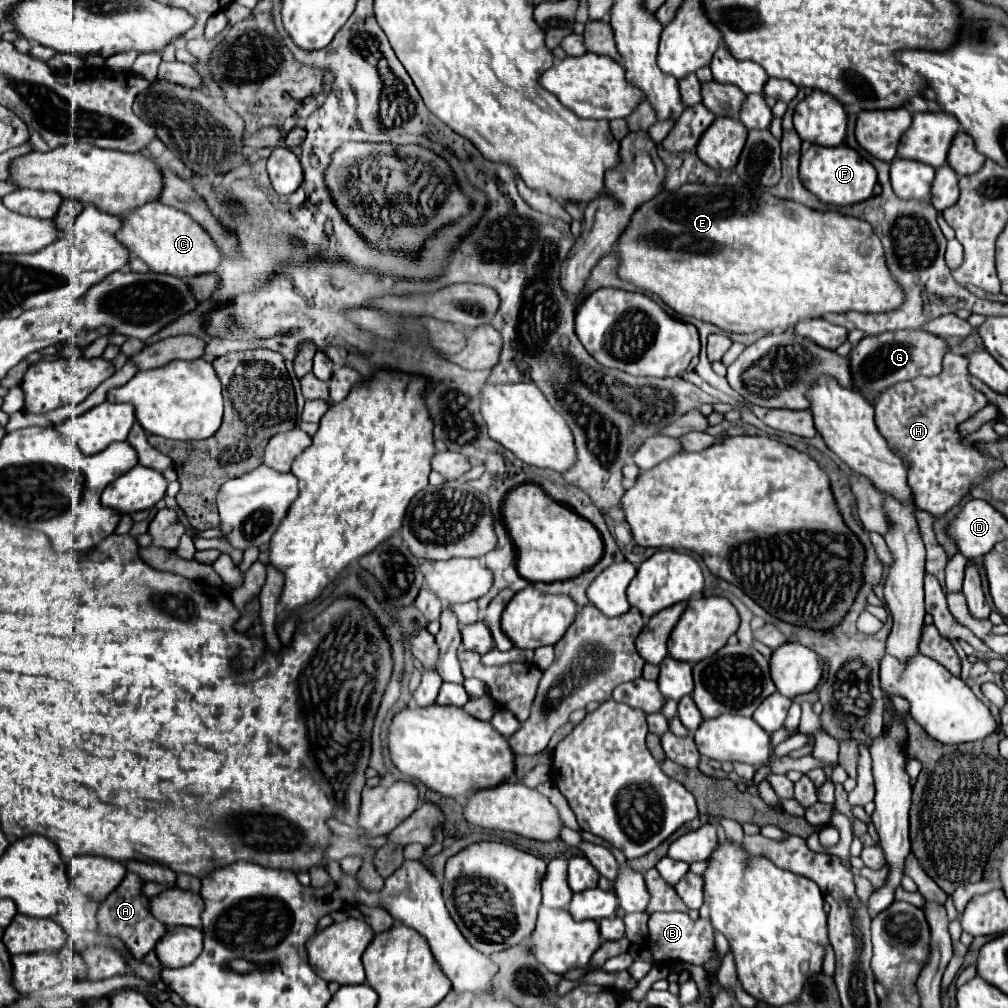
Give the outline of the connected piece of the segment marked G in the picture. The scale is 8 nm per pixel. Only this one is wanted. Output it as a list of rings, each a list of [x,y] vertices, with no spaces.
[[[895,330],[877,336],[865,336],[851,352],[851,372],[855,386],[871,398],[871,394],[889,388],[891,384],[911,380],[915,376],[937,376],[943,356],[951,352],[945,338],[925,330]]]

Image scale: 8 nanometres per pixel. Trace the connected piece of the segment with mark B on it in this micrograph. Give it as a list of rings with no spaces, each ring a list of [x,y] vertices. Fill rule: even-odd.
[[[653,912],[647,944],[653,952],[655,964],[663,964],[667,960],[687,960],[689,964],[701,966],[705,960],[711,958],[711,950],[715,948],[713,926],[707,918],[701,918],[701,916],[697,920],[691,920],[683,912]]]

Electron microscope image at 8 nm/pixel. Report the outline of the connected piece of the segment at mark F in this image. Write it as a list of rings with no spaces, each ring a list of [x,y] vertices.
[[[811,144],[807,152],[801,154],[801,182],[809,188],[819,200],[835,206],[849,206],[867,200],[873,194],[873,186],[877,184],[877,170],[853,148],[849,146],[815,146]]]

